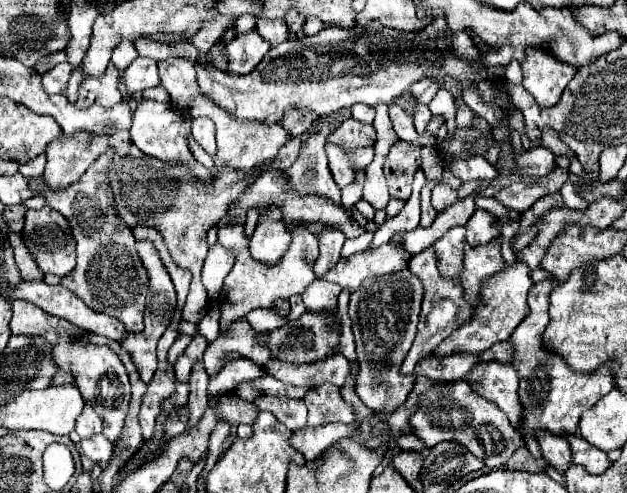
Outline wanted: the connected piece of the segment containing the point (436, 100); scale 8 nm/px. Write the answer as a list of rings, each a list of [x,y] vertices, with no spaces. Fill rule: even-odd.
[[[439,89],[437,95],[433,97],[433,101],[427,105],[429,111],[433,115],[443,115],[445,121],[449,121],[449,133],[453,133],[457,127],[455,127],[455,103],[453,103],[453,95],[447,93],[445,89]]]

